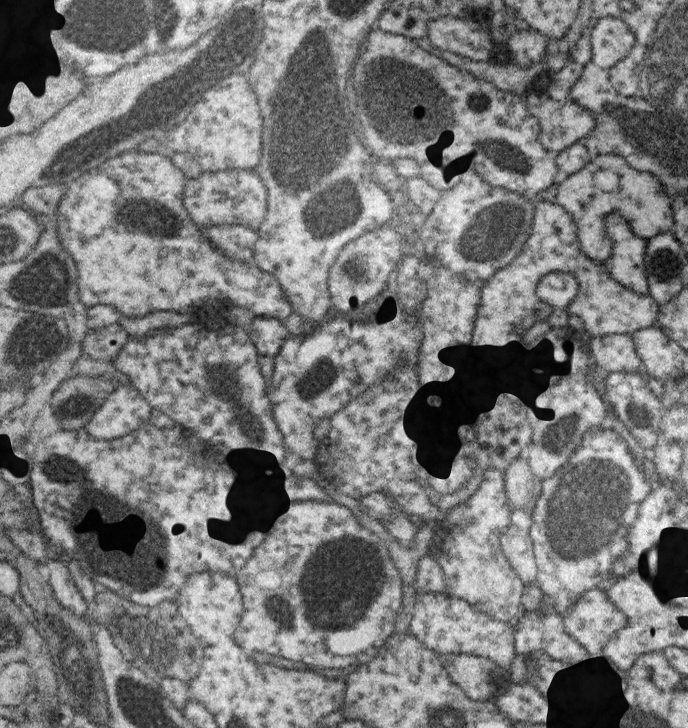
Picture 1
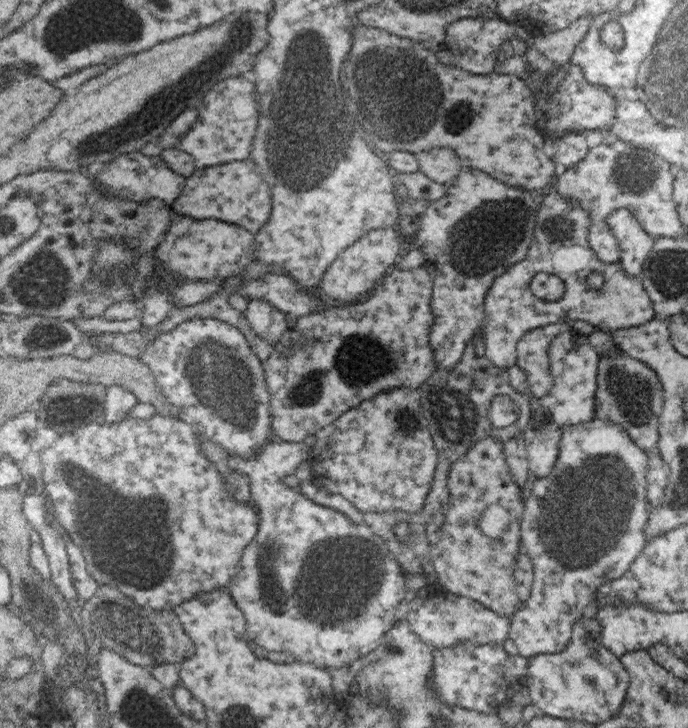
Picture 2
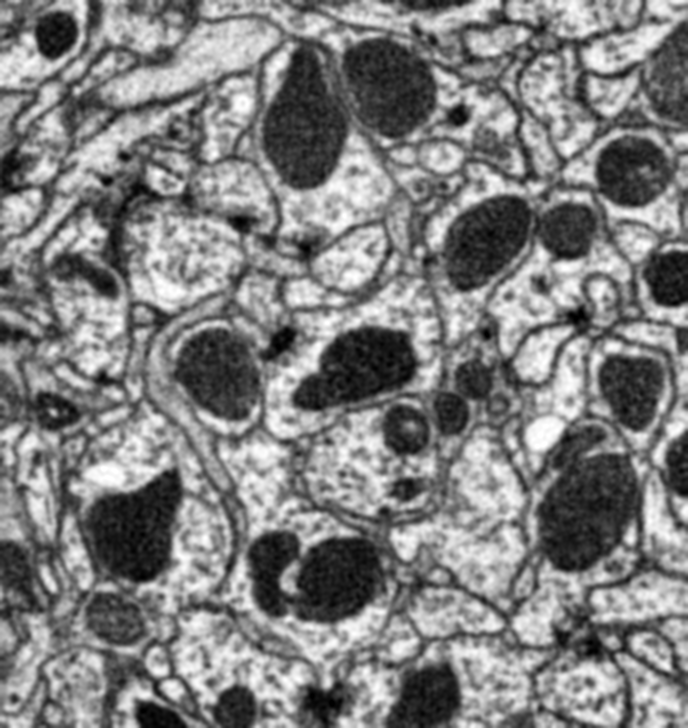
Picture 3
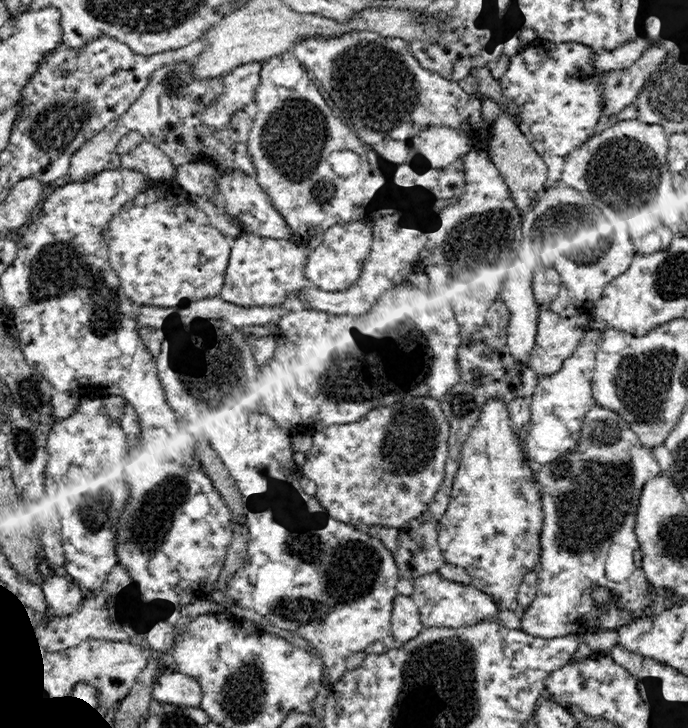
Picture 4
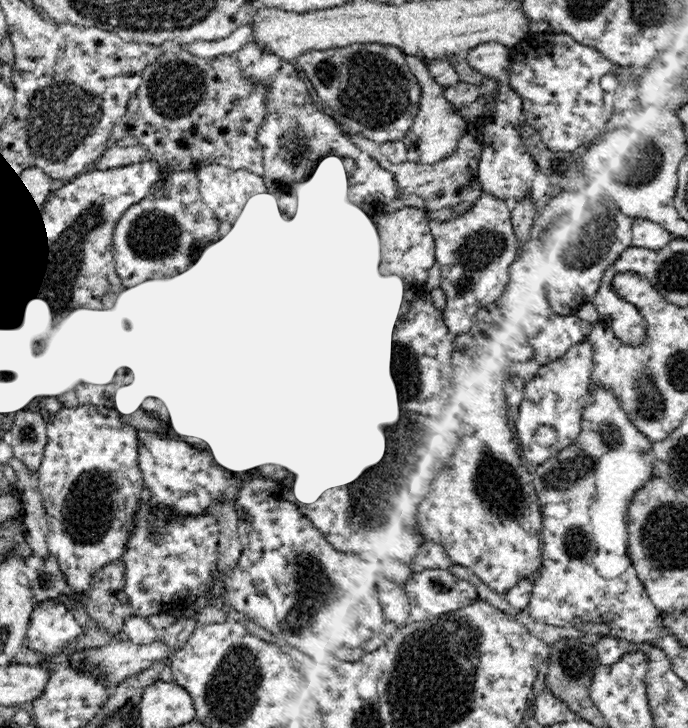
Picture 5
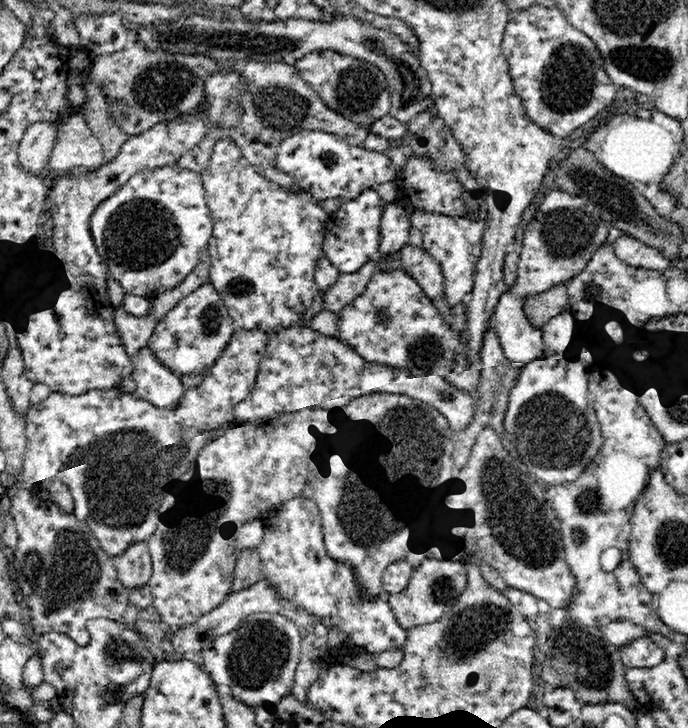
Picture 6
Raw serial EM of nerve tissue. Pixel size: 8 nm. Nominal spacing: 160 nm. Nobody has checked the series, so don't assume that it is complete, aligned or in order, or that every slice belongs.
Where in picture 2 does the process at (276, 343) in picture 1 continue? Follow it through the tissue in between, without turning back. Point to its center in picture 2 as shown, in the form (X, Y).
(267, 323)

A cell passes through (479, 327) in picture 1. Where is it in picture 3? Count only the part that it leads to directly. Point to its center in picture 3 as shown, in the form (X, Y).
(549, 289)

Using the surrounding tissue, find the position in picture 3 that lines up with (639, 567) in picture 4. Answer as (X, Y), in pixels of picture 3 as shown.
(631, 570)

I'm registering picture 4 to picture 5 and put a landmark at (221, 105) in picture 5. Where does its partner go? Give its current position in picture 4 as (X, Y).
(217, 101)

